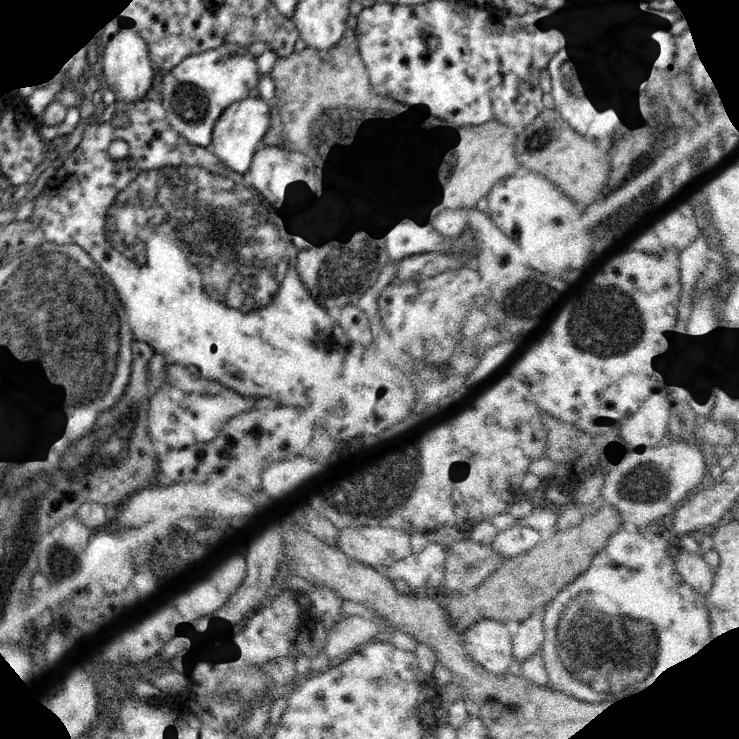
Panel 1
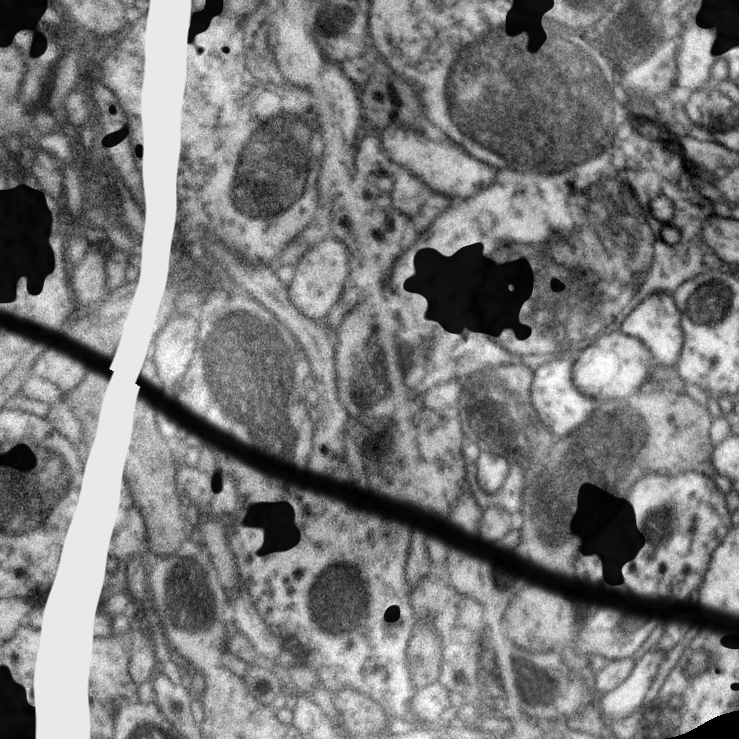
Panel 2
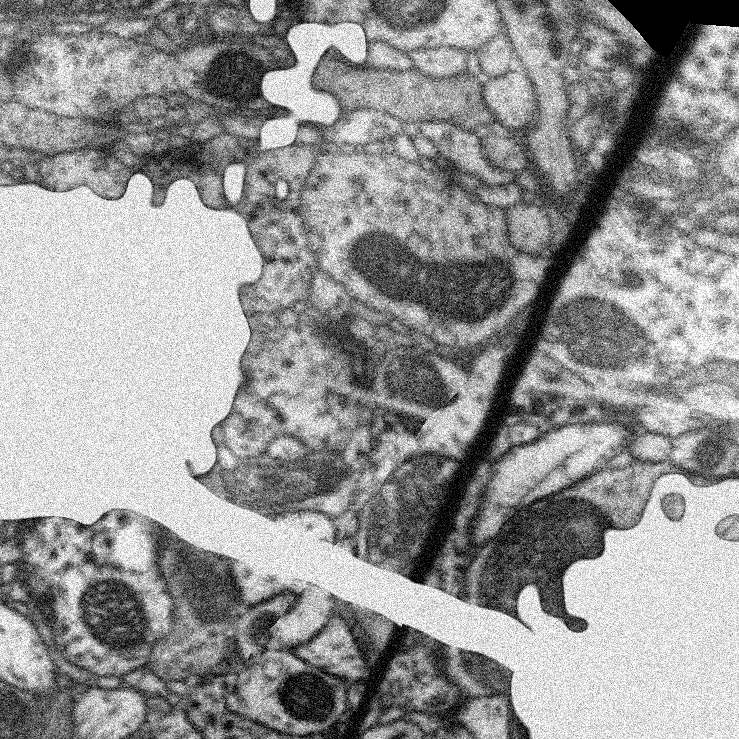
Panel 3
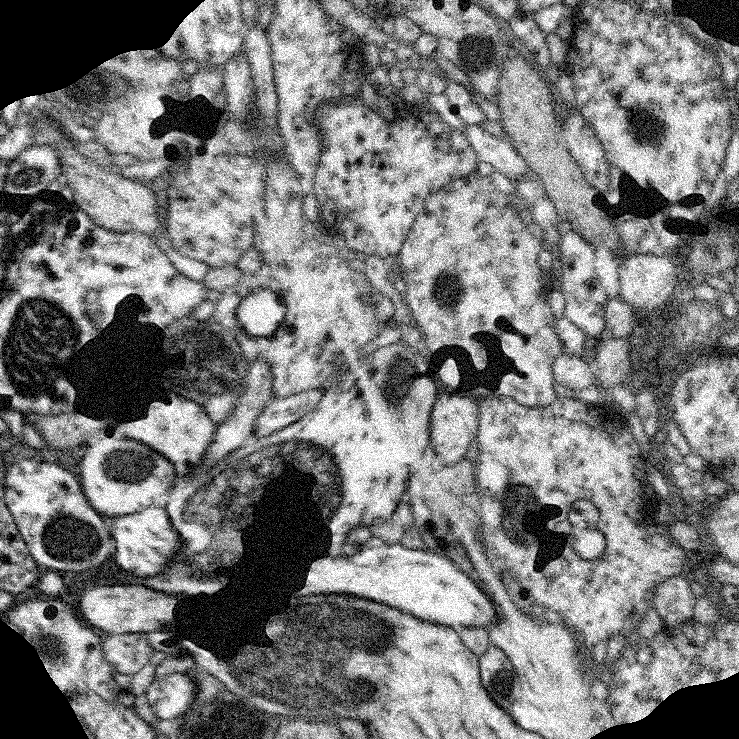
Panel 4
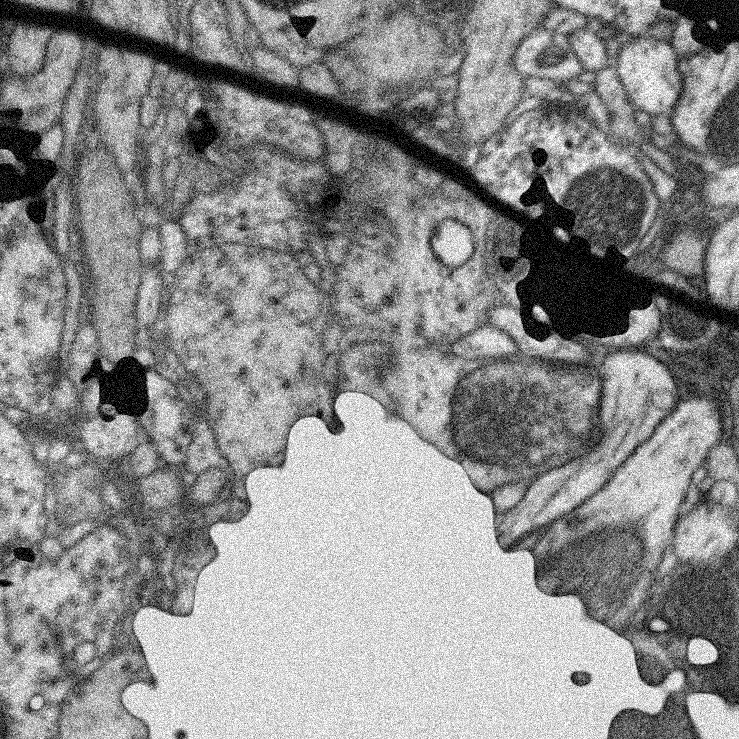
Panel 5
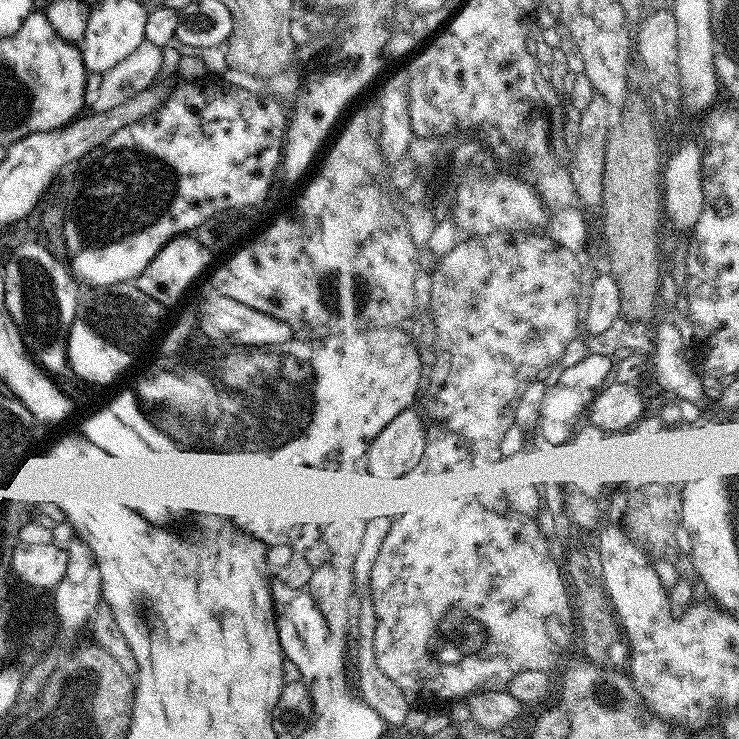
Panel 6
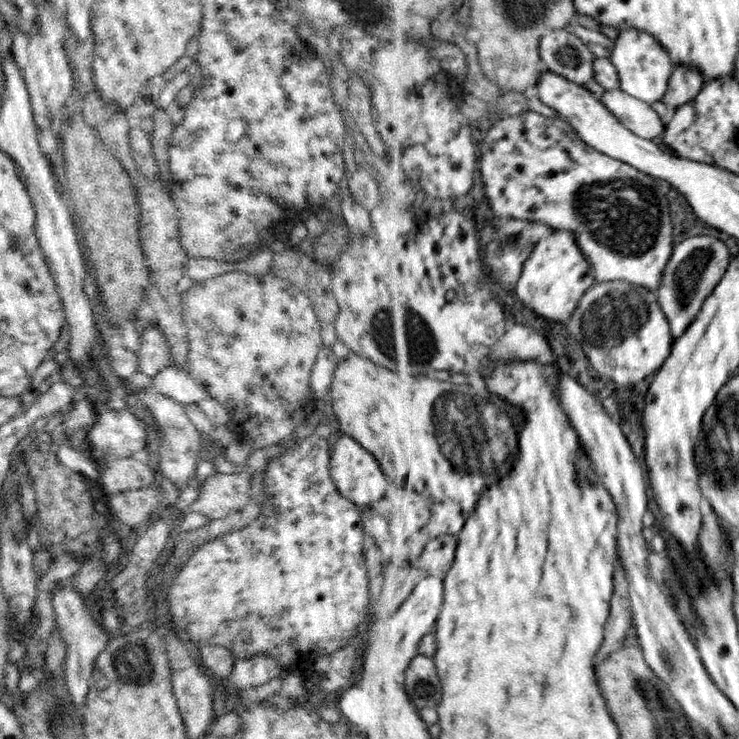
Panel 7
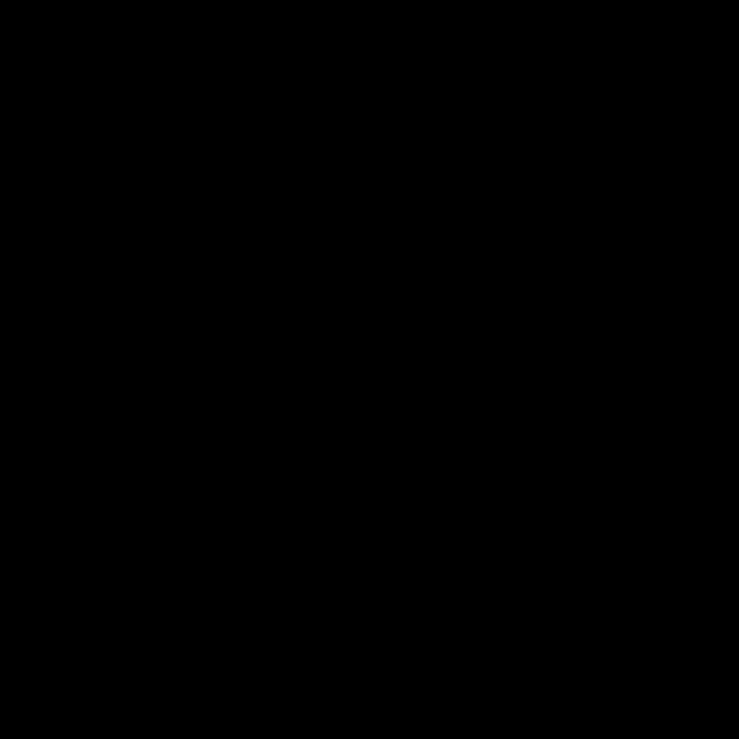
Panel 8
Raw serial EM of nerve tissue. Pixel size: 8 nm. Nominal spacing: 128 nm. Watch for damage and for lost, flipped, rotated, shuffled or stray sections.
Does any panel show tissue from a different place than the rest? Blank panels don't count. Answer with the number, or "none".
none

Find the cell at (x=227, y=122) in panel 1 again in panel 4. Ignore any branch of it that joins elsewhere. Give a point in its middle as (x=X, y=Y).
(x=147, y=543)

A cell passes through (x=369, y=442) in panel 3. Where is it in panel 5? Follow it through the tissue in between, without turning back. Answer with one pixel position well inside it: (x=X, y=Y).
(x=488, y=343)

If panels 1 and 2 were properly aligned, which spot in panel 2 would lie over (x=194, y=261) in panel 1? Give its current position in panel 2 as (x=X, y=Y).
(x=557, y=251)

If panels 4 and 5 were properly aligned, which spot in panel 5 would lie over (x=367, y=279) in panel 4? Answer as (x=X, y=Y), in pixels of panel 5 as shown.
(x=346, y=266)

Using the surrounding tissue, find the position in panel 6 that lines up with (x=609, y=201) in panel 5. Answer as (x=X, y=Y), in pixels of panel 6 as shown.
(x=116, y=173)

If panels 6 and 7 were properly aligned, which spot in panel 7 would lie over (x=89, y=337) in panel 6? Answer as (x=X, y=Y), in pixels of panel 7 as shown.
(x=644, y=321)

